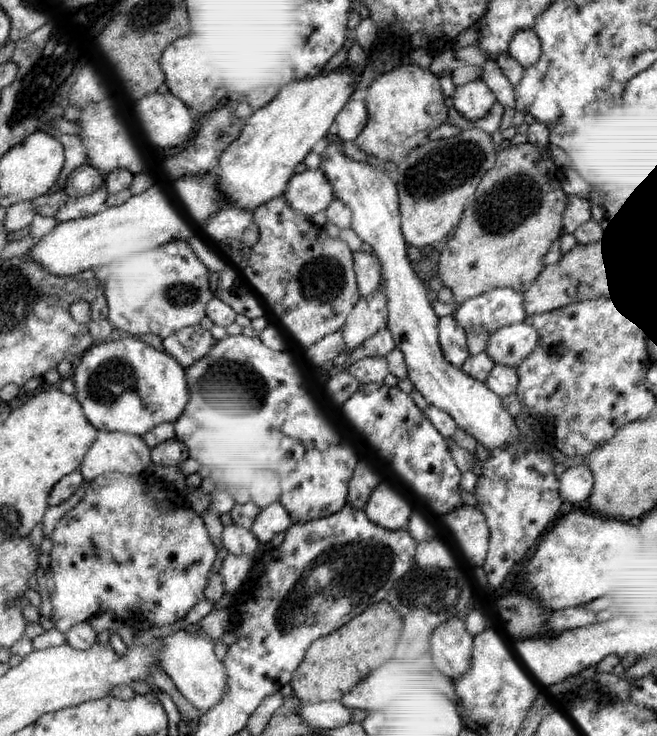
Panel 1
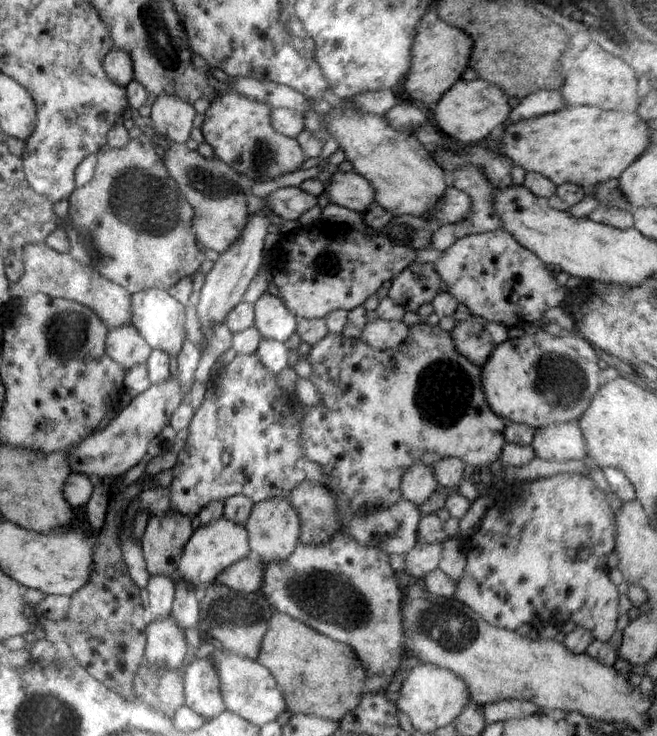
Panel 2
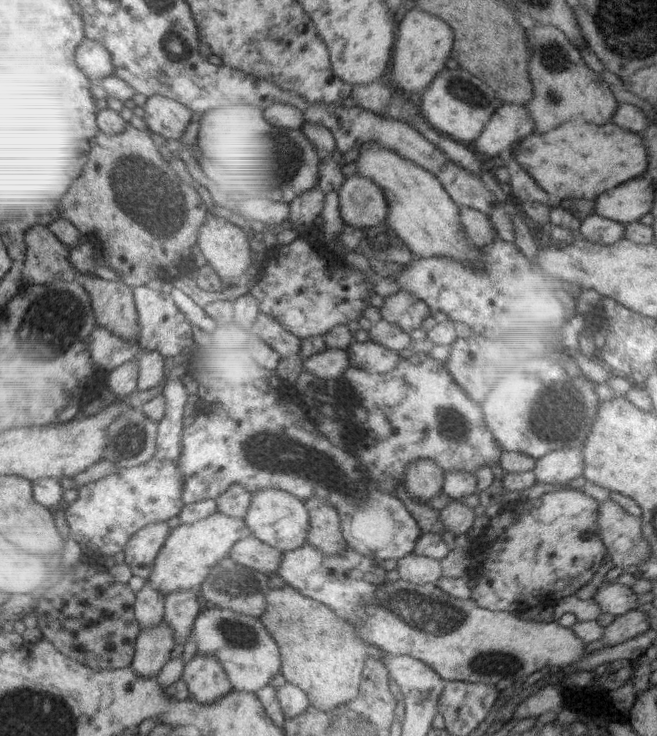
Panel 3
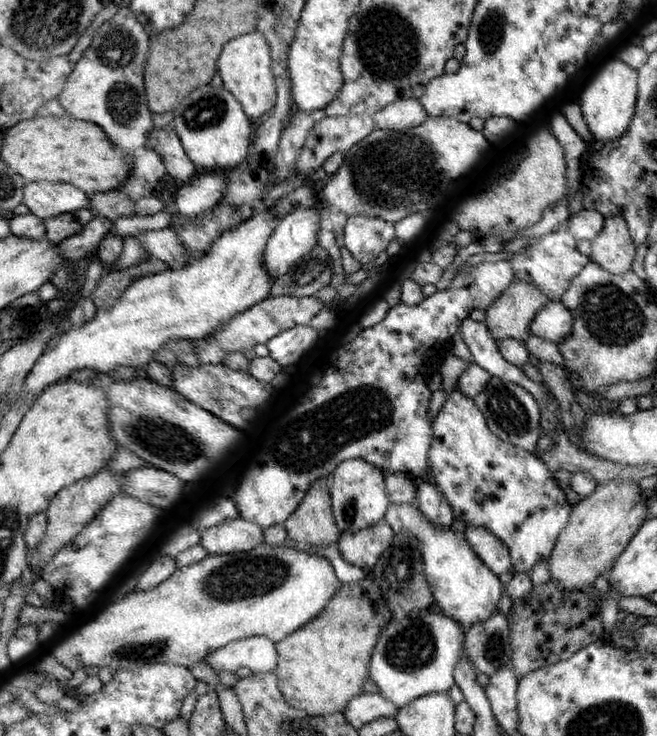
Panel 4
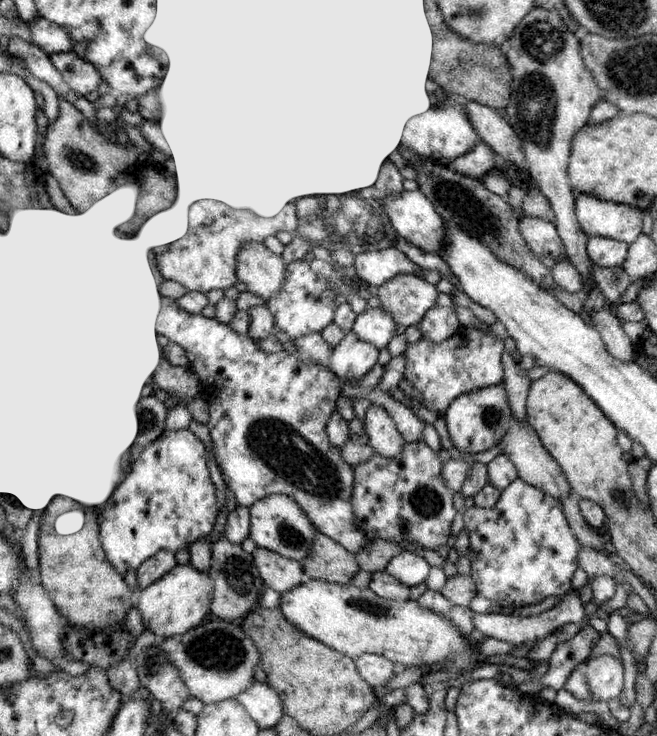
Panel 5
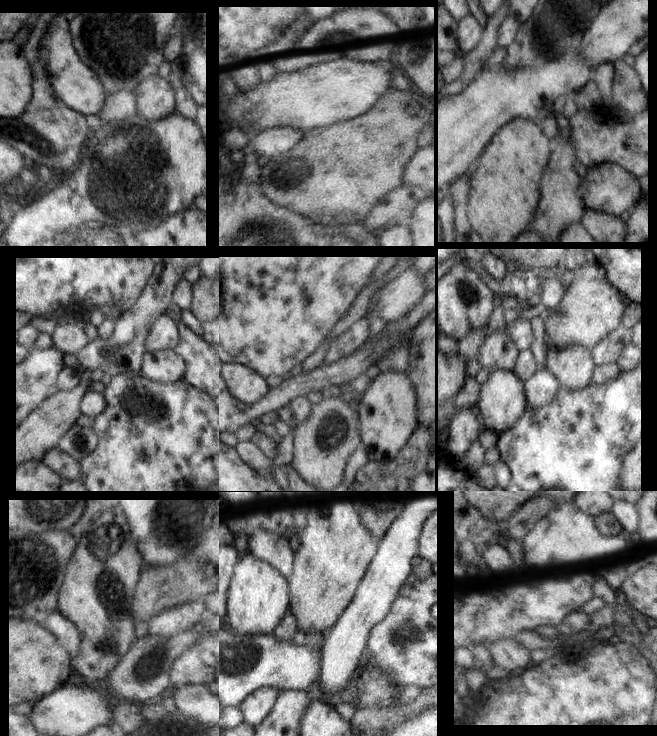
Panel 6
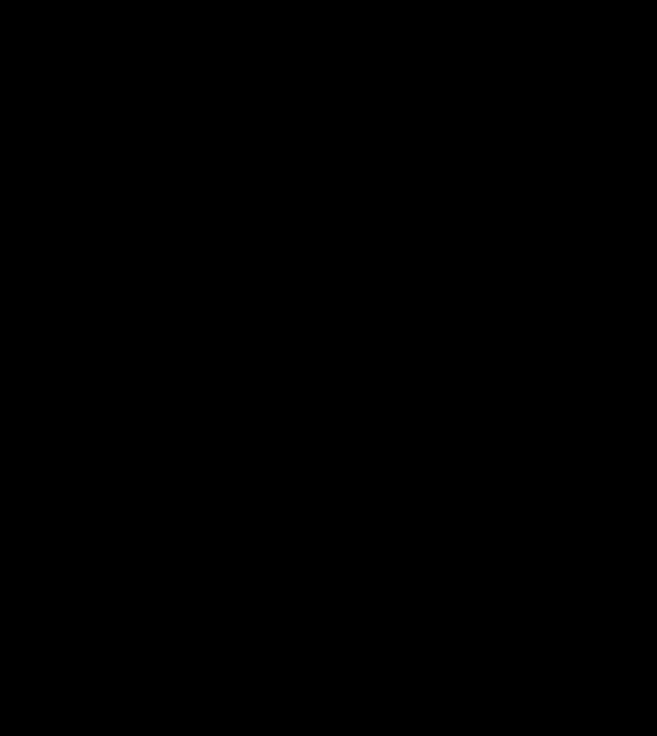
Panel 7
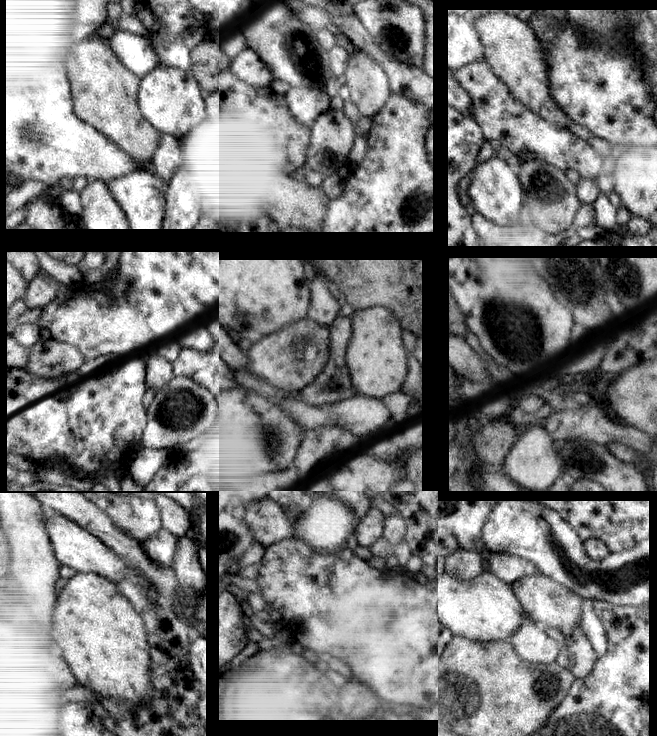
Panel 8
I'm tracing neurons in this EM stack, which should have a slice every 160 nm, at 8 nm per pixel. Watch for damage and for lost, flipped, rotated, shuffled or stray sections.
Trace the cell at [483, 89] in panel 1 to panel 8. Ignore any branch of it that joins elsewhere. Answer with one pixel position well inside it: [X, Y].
[639, 175]

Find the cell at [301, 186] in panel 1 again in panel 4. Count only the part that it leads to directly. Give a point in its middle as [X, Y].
[297, 234]

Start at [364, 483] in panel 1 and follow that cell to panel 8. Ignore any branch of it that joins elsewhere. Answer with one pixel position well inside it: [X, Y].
[549, 604]

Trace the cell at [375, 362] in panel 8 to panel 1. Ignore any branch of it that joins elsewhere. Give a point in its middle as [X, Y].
[192, 64]

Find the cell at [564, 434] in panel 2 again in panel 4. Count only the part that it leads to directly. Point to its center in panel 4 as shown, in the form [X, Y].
[154, 489]

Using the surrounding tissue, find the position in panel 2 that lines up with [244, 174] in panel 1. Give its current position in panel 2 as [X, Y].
[398, 161]

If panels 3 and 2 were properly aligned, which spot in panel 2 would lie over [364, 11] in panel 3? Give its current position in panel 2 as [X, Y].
[364, 29]

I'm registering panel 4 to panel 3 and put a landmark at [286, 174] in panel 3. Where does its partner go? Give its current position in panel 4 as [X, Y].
[386, 183]

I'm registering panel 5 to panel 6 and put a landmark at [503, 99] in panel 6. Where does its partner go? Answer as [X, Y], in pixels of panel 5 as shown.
[575, 350]

